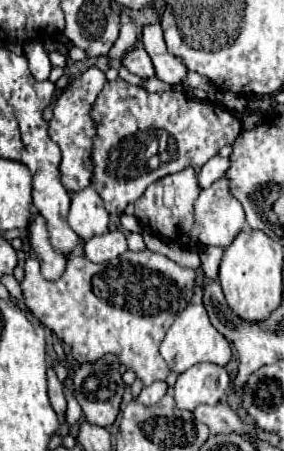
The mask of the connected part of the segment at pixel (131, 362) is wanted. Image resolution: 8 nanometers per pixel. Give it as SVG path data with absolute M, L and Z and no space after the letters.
M147 248L141 252L127 250L123 256L101 264L93 264L85 256L73 256L67 260L65 274L55 282L45 280L35 262L27 258L23 266L25 278L19 282L21 300L35 318L71 348L71 356L79 364L93 362L93 356L115 354L127 370L135 372L143 386L169 376L171 370L159 354L159 344L175 316L193 298L195 270L183 268Z

